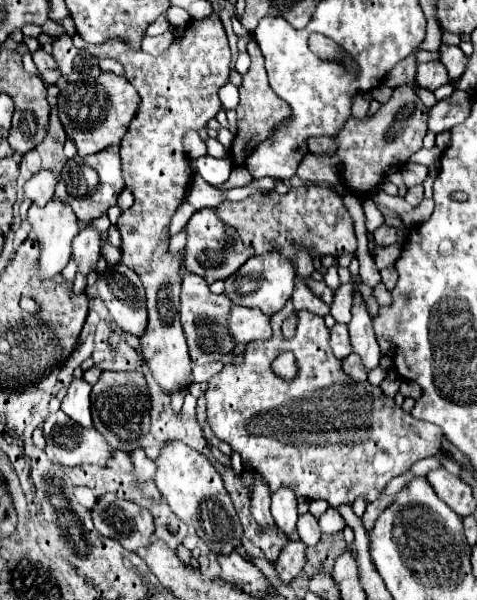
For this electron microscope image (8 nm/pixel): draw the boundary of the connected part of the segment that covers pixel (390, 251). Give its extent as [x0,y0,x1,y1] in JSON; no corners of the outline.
[373,243,401,270]

